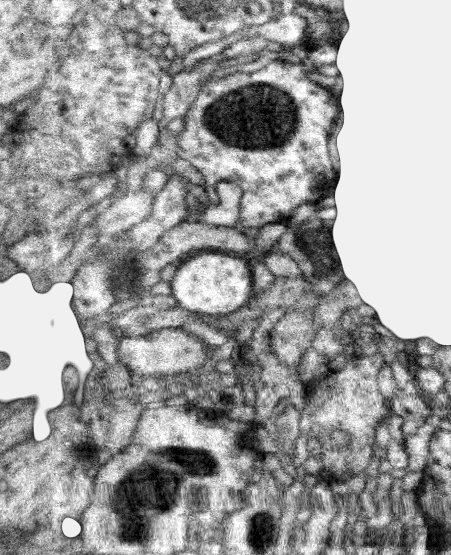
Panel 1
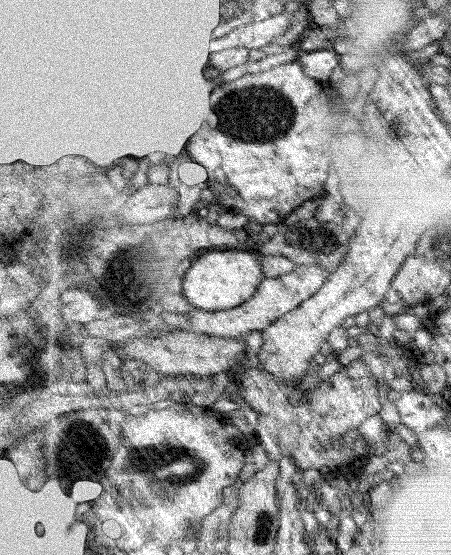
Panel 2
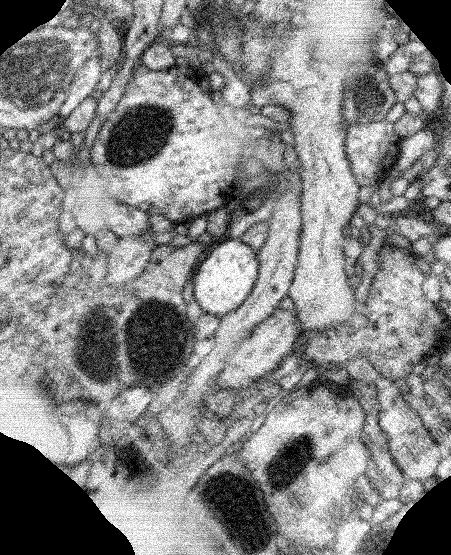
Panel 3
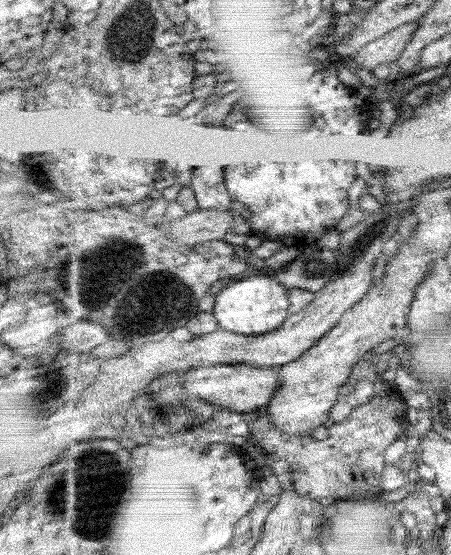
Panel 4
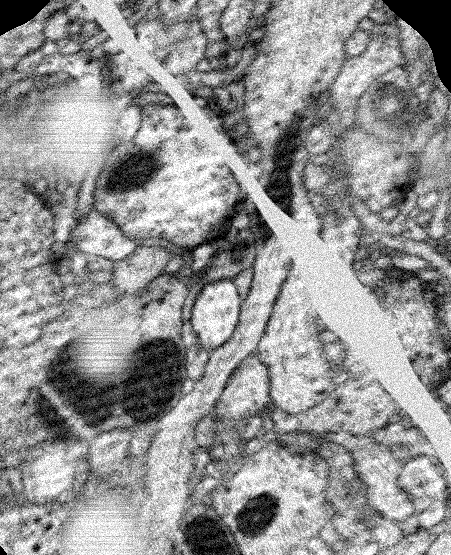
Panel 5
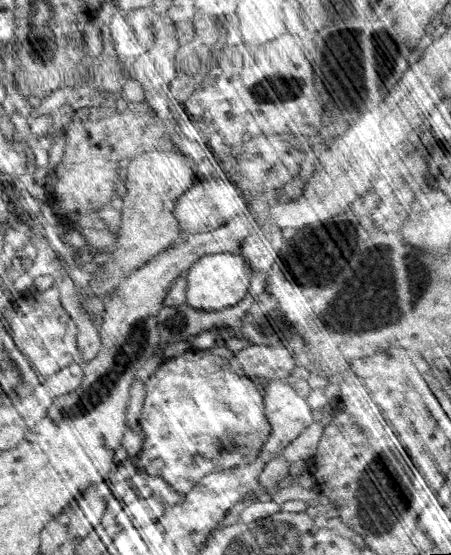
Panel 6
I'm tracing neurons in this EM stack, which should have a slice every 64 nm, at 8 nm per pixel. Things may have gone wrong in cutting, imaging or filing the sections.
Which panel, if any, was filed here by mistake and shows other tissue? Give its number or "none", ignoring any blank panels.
none

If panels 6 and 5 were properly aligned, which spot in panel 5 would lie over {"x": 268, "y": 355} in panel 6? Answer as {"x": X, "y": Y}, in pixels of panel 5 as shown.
{"x": 146, "y": 268}

